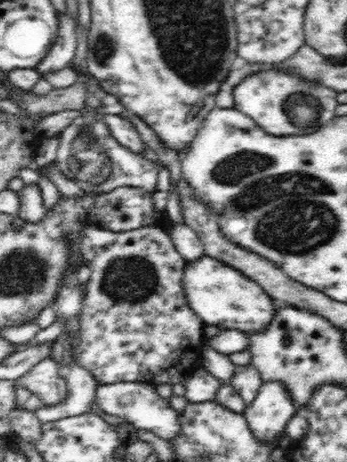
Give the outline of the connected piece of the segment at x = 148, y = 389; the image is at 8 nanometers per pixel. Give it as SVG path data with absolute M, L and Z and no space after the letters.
M146 382L97 383L95 403L108 415L122 417L126 423L137 429L152 431L168 441L173 440L180 431L178 411L170 406L168 399L162 399L156 392L156 386Z

